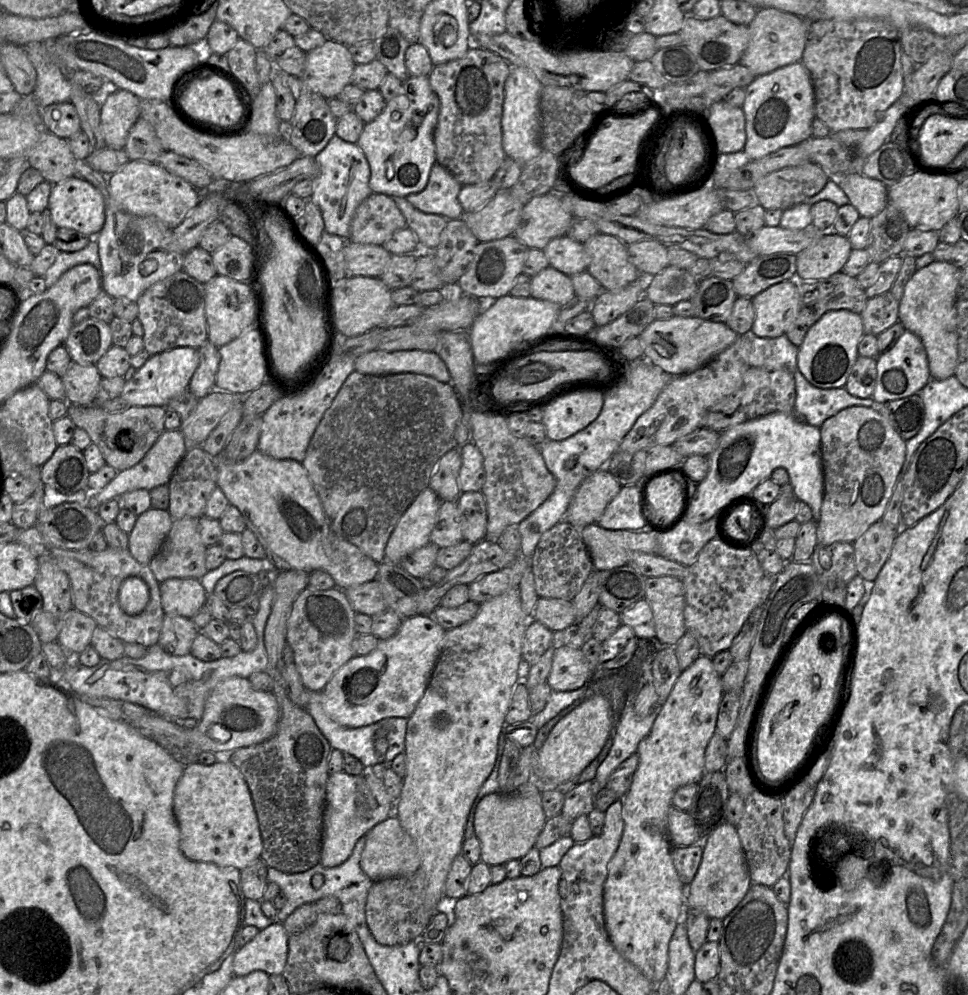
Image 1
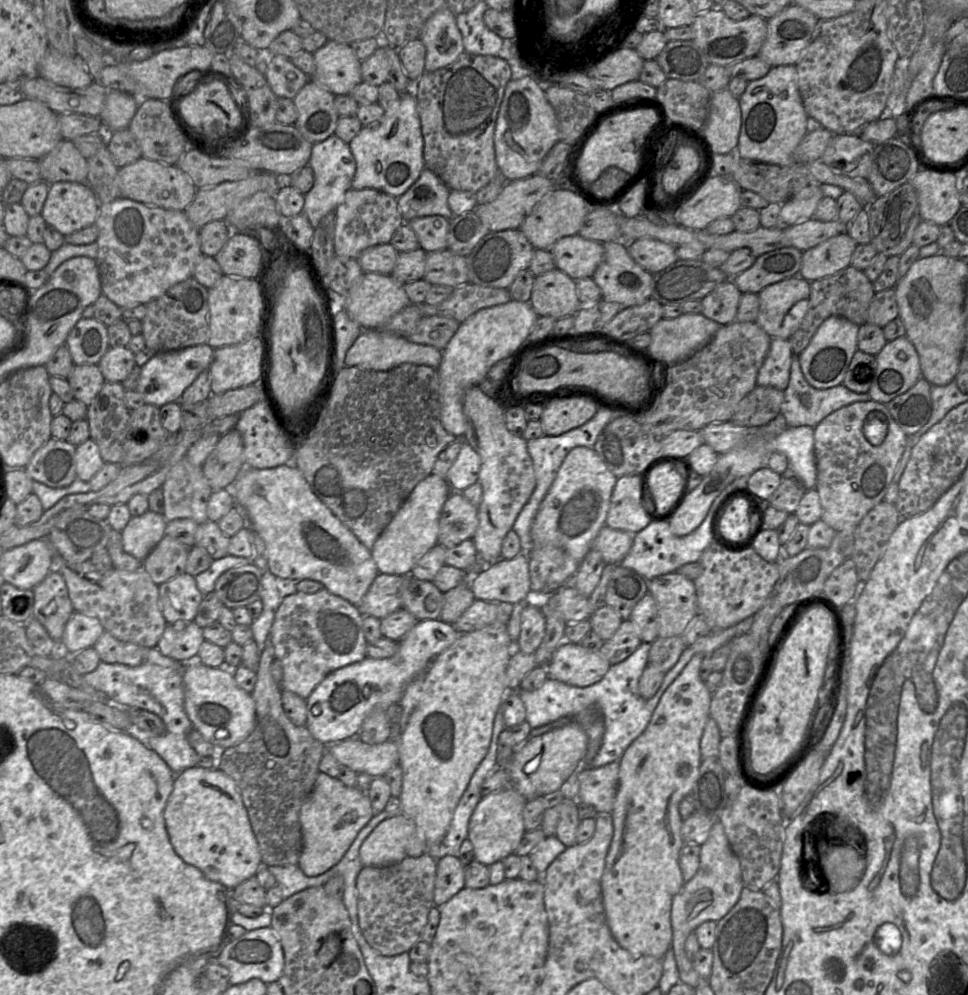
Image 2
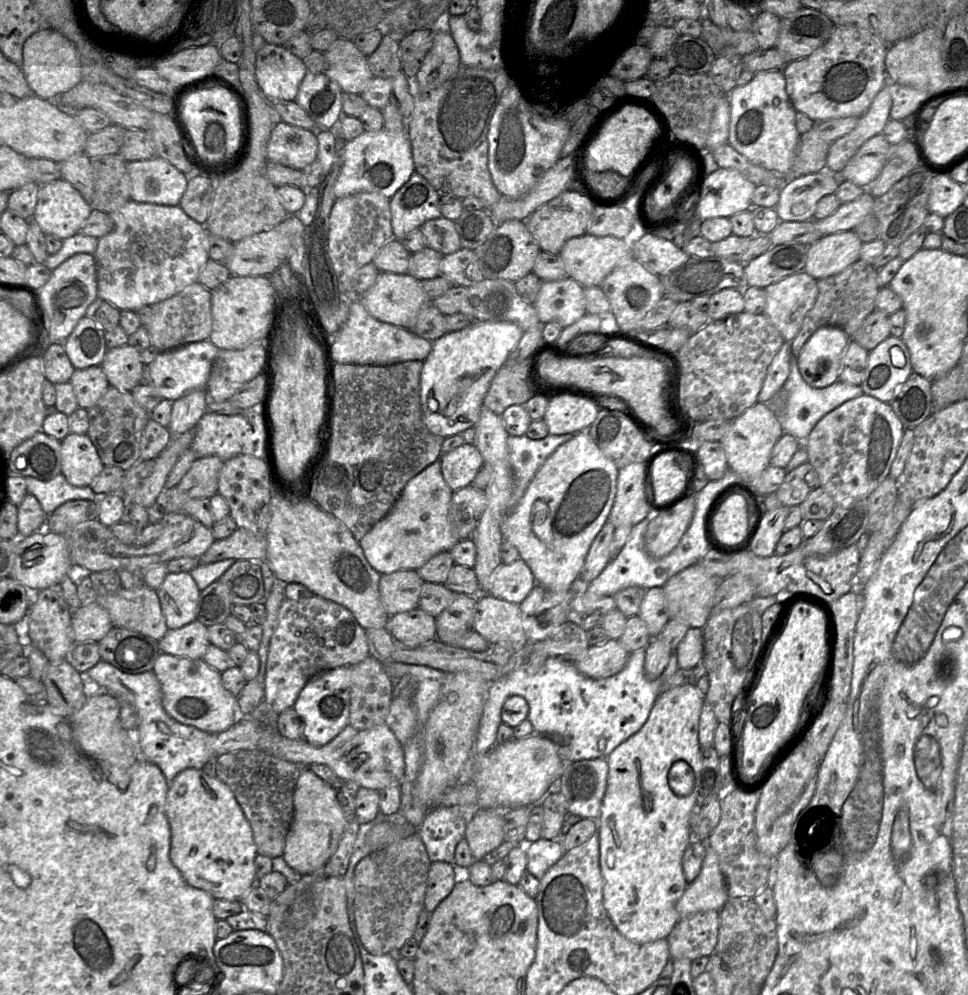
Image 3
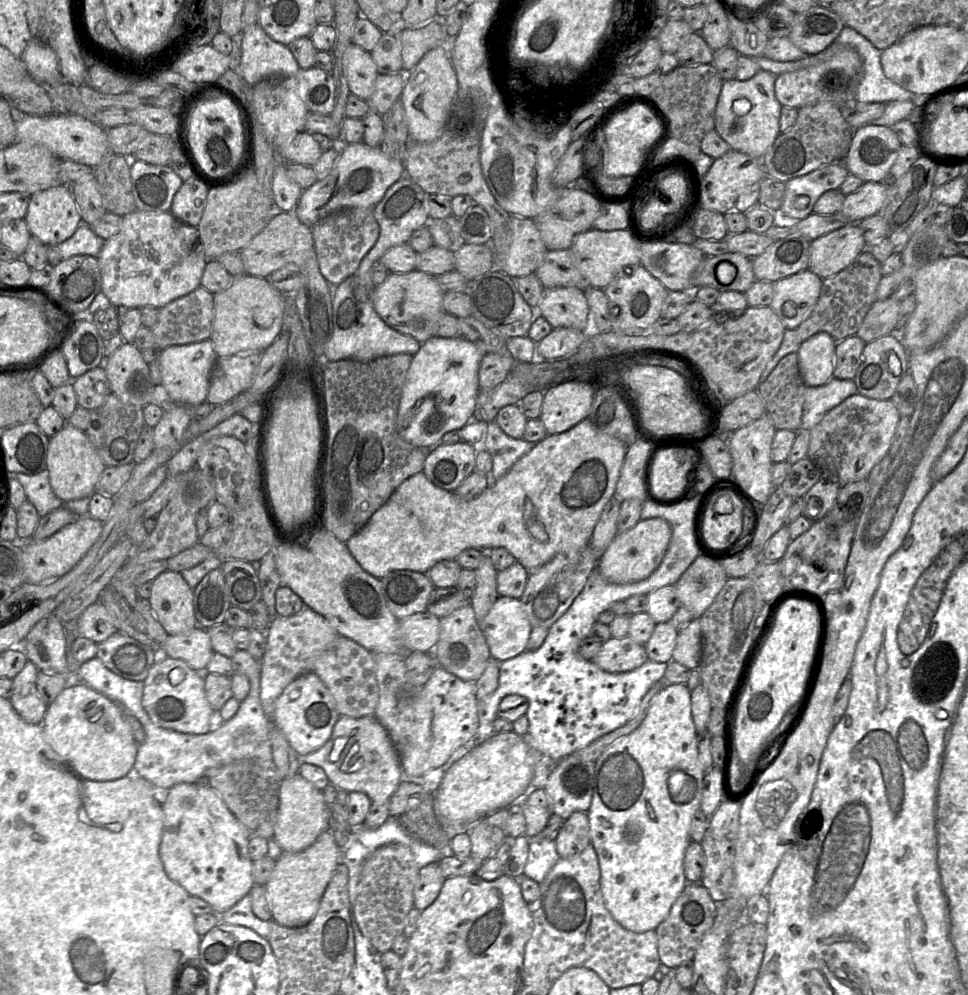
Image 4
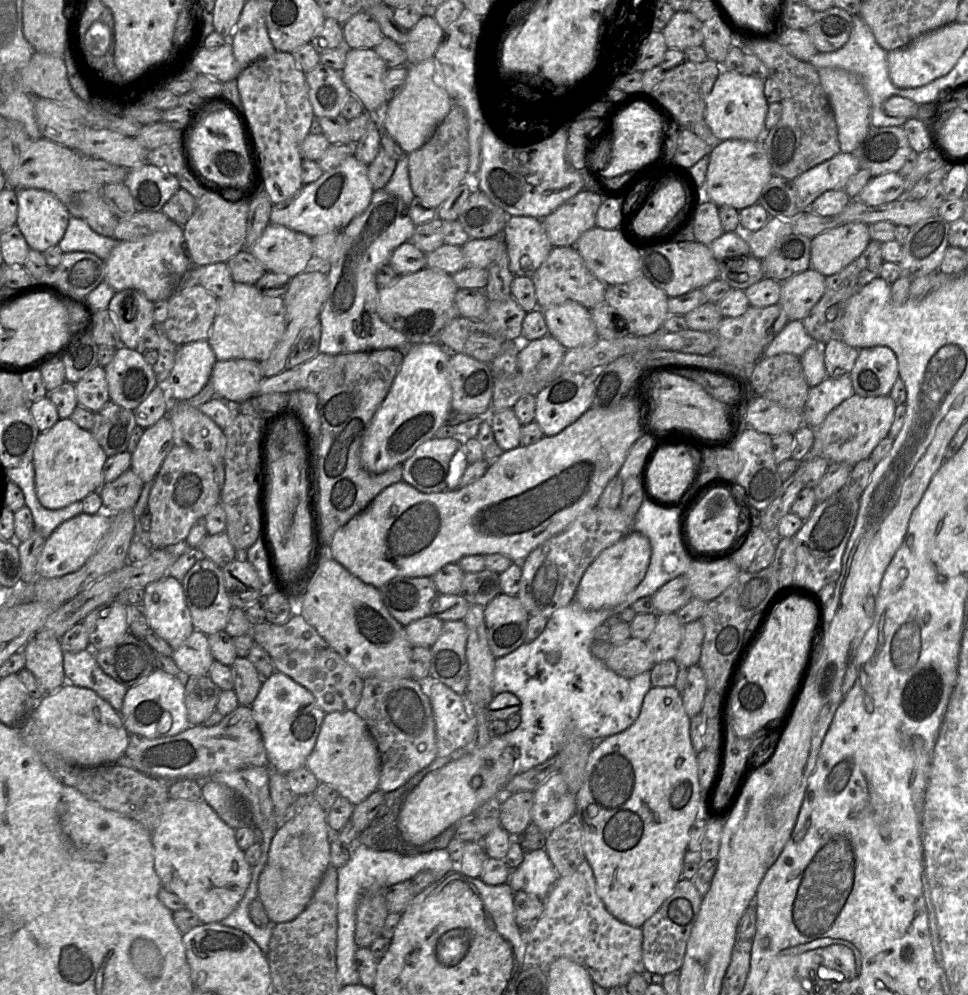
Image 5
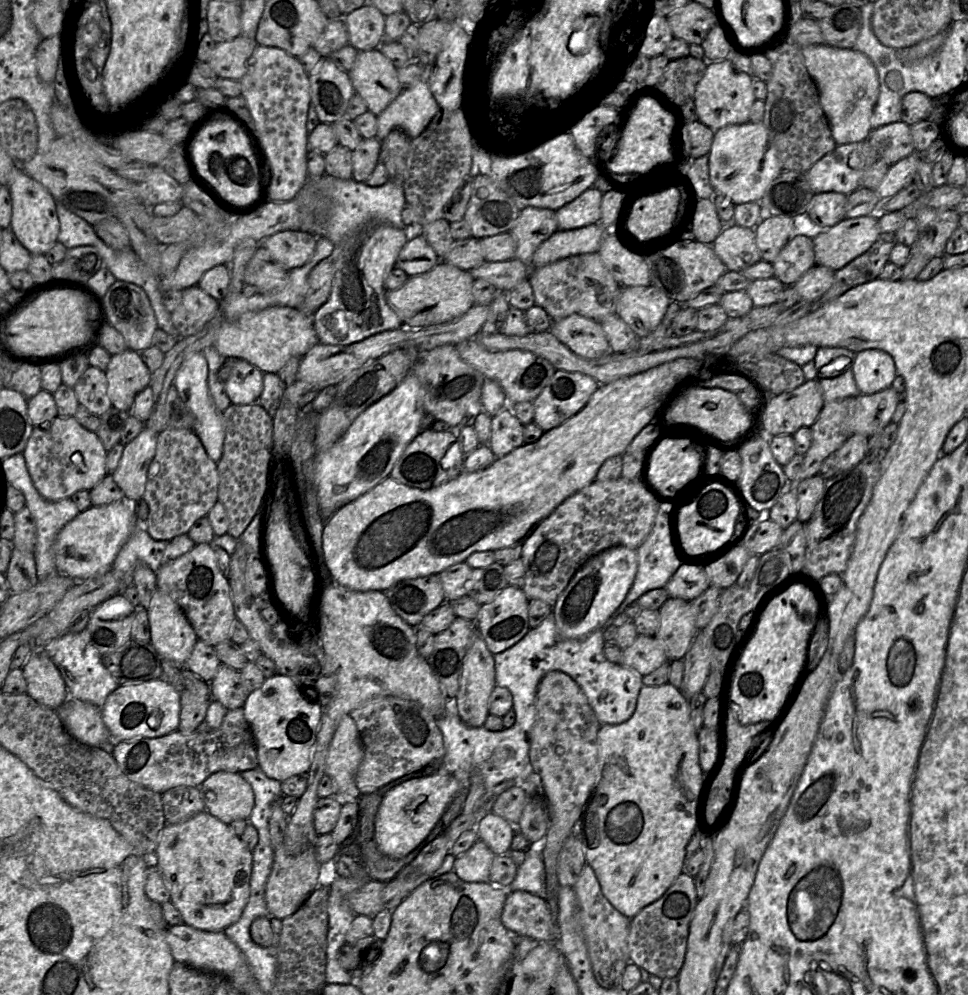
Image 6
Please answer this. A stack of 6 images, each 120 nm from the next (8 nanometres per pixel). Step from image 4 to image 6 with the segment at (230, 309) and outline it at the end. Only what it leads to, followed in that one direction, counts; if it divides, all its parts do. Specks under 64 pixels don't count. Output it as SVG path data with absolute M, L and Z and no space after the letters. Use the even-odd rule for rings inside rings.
M274 306L244 313L236 320L224 320L214 347L224 358L242 359L263 373L279 374L290 359L305 356L318 343L311 316L303 314L298 308Z

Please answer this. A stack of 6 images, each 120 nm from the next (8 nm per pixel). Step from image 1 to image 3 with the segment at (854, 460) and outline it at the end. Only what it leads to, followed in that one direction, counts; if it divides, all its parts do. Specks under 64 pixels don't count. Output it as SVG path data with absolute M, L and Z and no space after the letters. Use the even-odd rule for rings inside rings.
M863 394L822 417L806 441L800 442L808 453L808 462L819 475L820 485L838 505L844 501L867 499L890 477L905 430L889 403Z

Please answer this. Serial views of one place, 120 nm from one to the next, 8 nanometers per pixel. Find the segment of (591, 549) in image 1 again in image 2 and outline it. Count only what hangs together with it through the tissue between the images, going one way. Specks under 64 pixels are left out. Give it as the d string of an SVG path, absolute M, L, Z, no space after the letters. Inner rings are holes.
M604 525L594 539L591 549L599 551L606 564L620 565L633 545L634 535Z

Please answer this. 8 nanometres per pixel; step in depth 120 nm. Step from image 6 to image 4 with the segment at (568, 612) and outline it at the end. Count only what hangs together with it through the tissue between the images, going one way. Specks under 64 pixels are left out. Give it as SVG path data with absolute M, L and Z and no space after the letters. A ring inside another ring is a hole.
M662 518L640 520L634 527L616 535L604 553L598 558L597 569L612 583L631 583L648 578L660 565L668 549L672 530Z

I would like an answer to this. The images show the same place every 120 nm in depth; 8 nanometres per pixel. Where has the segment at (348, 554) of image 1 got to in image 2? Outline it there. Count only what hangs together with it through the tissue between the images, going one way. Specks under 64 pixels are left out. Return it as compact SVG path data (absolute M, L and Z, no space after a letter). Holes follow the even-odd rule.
M294 464L267 469L245 467L230 490L246 516L246 524L263 539L268 570L274 576L320 582L330 593L360 605L379 574L371 552L321 502Z

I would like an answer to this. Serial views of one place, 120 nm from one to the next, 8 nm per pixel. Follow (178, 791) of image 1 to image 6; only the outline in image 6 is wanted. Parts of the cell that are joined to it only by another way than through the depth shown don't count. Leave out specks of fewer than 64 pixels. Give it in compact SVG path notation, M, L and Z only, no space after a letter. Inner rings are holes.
M203 811L188 821L169 825L161 831L149 865L159 870L170 894L170 902L180 912L183 923L207 932L222 932L238 921L250 891L252 853L228 825Z

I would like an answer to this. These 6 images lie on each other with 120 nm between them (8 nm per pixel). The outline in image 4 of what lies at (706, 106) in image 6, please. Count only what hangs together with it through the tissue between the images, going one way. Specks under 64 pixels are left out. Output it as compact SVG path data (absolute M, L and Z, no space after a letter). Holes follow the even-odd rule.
M760 70L749 80L723 82L715 109L715 130L731 149L762 159L780 134L779 121L782 105L775 96L776 76Z

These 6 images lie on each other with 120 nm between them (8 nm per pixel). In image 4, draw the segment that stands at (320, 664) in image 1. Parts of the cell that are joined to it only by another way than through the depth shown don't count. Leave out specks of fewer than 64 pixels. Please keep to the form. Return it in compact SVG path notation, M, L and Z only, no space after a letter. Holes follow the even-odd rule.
M307 606L297 615L275 618L269 627L265 653L260 661L260 701L270 719L283 690L300 675L312 672L317 657L338 637L340 635L329 621Z

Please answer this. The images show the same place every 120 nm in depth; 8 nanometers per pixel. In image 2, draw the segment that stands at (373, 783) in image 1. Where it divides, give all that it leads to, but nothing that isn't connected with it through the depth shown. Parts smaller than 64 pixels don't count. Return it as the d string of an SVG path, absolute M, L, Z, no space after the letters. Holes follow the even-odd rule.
M319 772L313 791L303 803L299 813L304 845L297 866L309 877L319 876L327 872L341 861L360 830L374 816L376 815L373 814L367 792L362 792L356 786L347 787L338 778Z

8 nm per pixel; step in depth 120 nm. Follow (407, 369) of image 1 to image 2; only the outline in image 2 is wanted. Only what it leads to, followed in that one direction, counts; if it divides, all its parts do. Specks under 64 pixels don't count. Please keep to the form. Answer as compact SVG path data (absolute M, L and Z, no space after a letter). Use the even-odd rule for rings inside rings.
M363 329L345 356L345 365L364 370L387 371L404 363L426 365L437 369L441 363L442 350L411 342L409 339L381 329Z

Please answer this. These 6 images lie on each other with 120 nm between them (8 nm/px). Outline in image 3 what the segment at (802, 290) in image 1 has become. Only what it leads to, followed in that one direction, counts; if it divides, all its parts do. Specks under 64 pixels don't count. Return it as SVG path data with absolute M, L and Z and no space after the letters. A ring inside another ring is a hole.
M860 259L839 274L817 280L817 285L815 304L805 316L798 334L790 342L795 357L799 356L809 338L822 326L838 327L849 338L853 338L862 322L876 309L875 301L881 288L876 267Z

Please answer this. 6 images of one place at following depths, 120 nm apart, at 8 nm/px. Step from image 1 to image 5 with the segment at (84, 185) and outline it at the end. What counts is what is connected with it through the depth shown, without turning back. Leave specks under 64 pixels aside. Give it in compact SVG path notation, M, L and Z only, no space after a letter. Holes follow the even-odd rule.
M34 188L17 189L19 227L30 249L45 252L59 244L70 214L52 193Z

